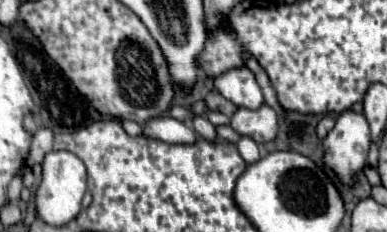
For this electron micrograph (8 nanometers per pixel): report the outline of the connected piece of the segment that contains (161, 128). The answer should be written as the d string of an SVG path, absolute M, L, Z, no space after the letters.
M153 118L145 124L143 134L149 138L155 138L155 140L163 140L167 144L193 144L193 142L197 142L197 132L189 124L179 122L175 118Z

